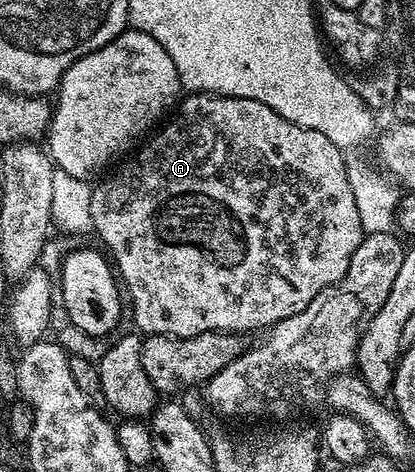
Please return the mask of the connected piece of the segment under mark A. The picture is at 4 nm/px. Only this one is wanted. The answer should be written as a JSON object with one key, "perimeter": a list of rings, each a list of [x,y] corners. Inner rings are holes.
{"perimeter":[[[208,93],[186,94],[180,100],[175,114],[157,133],[126,167],[118,166],[110,179],[102,178],[93,187],[91,197],[93,231],[105,242],[104,250],[115,264],[116,274],[127,292],[128,302],[129,299],[133,302],[133,319],[137,322],[136,330],[142,336],[195,337],[208,331],[246,333],[245,331],[253,331],[256,327],[268,329],[287,317],[303,313],[303,309],[307,309],[307,305],[315,301],[324,287],[338,283],[345,276],[351,257],[355,249],[359,249],[363,238],[359,205],[355,205],[355,193],[349,180],[350,168],[345,167],[345,159],[341,156],[344,155],[342,148],[327,141],[323,133],[287,121],[287,117],[275,113],[275,109],[263,105],[263,101],[258,99]]]}

